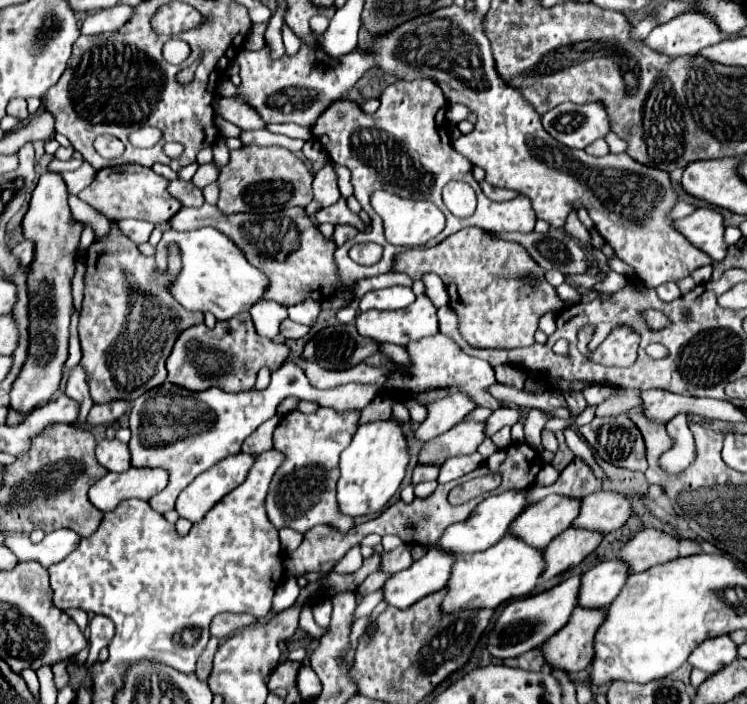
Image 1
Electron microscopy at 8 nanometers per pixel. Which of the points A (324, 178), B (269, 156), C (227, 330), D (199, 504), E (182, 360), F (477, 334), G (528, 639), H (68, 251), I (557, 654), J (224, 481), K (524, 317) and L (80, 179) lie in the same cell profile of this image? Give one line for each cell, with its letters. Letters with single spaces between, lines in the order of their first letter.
A
B
C E
D J
F K
G
H
I
L

